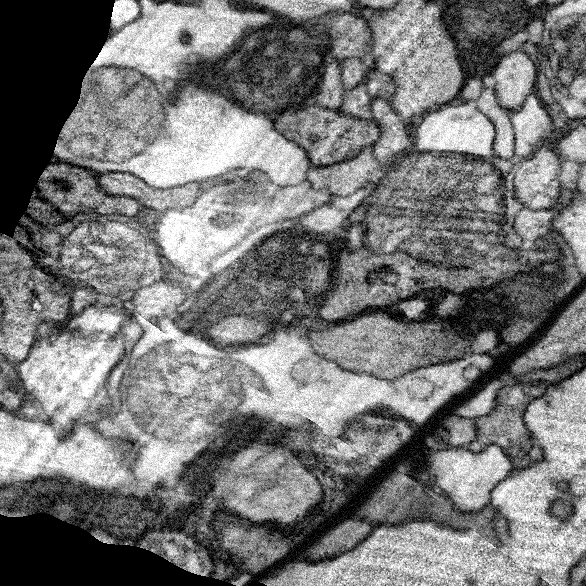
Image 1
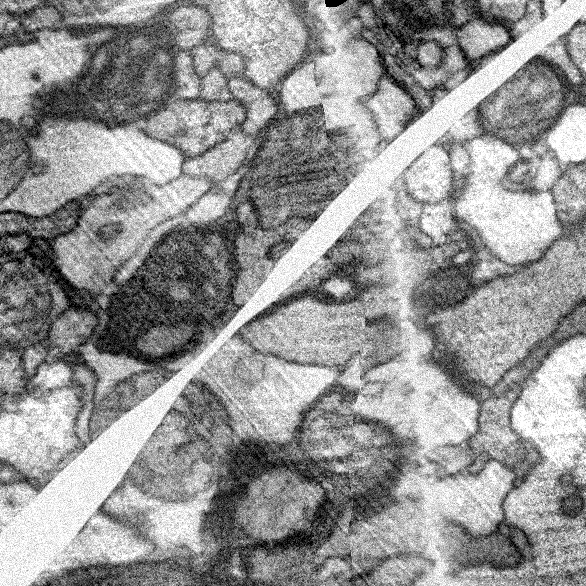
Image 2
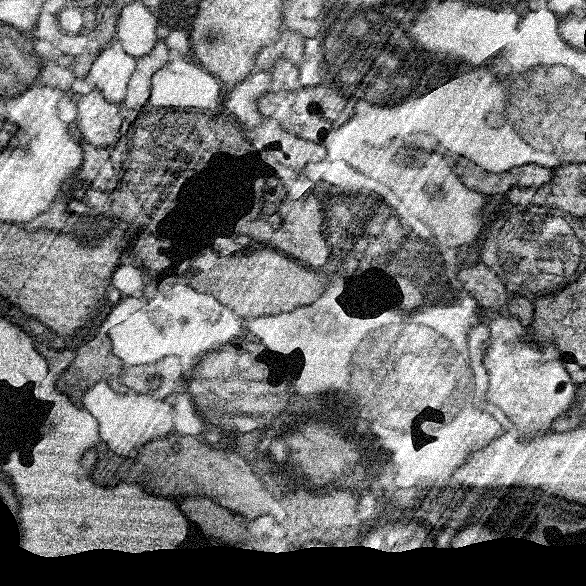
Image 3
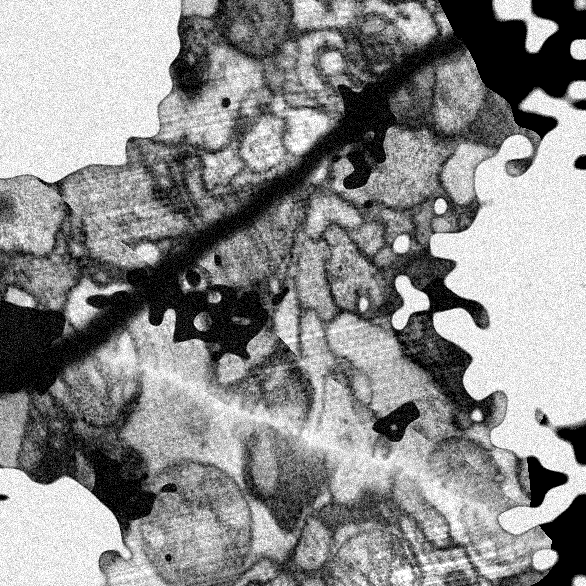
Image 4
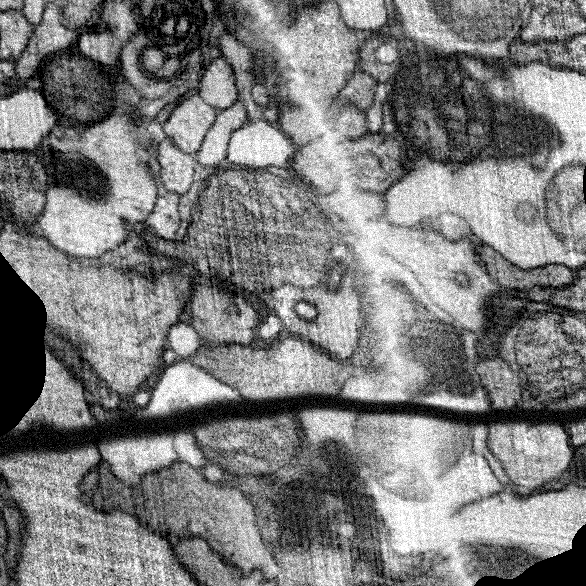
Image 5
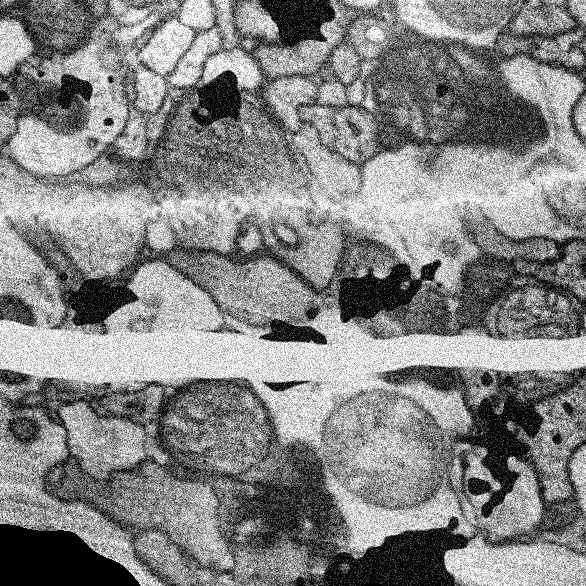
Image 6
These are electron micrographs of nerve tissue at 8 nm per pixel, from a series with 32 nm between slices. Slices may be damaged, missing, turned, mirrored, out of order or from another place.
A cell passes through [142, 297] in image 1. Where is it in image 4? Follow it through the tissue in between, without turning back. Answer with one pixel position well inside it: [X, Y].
[312, 552]

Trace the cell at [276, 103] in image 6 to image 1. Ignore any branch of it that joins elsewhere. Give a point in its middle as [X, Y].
[394, 138]

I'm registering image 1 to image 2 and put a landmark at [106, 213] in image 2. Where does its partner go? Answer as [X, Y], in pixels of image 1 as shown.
[224, 202]

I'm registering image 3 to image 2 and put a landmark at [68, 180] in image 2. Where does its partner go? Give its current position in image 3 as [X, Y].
[467, 136]

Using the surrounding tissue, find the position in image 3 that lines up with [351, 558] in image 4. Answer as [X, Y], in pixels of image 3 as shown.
[514, 261]

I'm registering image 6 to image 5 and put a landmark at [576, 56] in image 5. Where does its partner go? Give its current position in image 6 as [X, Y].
[564, 51]

